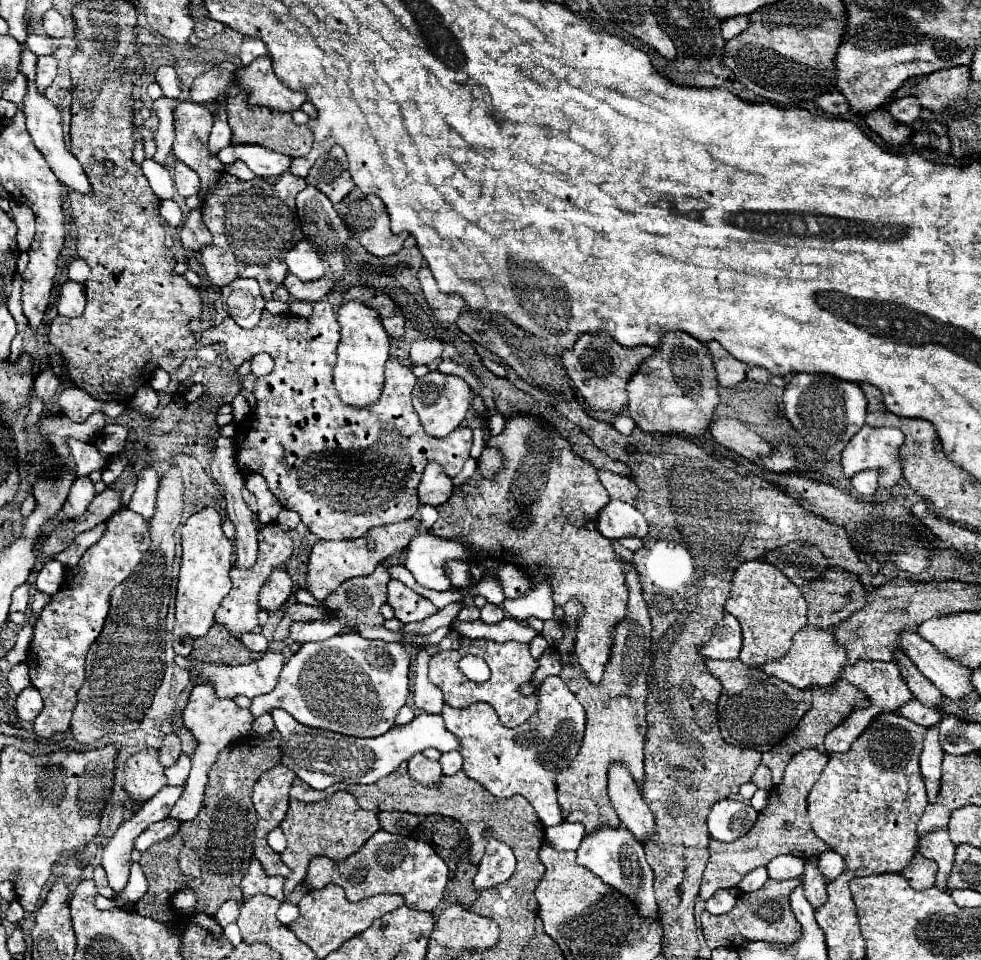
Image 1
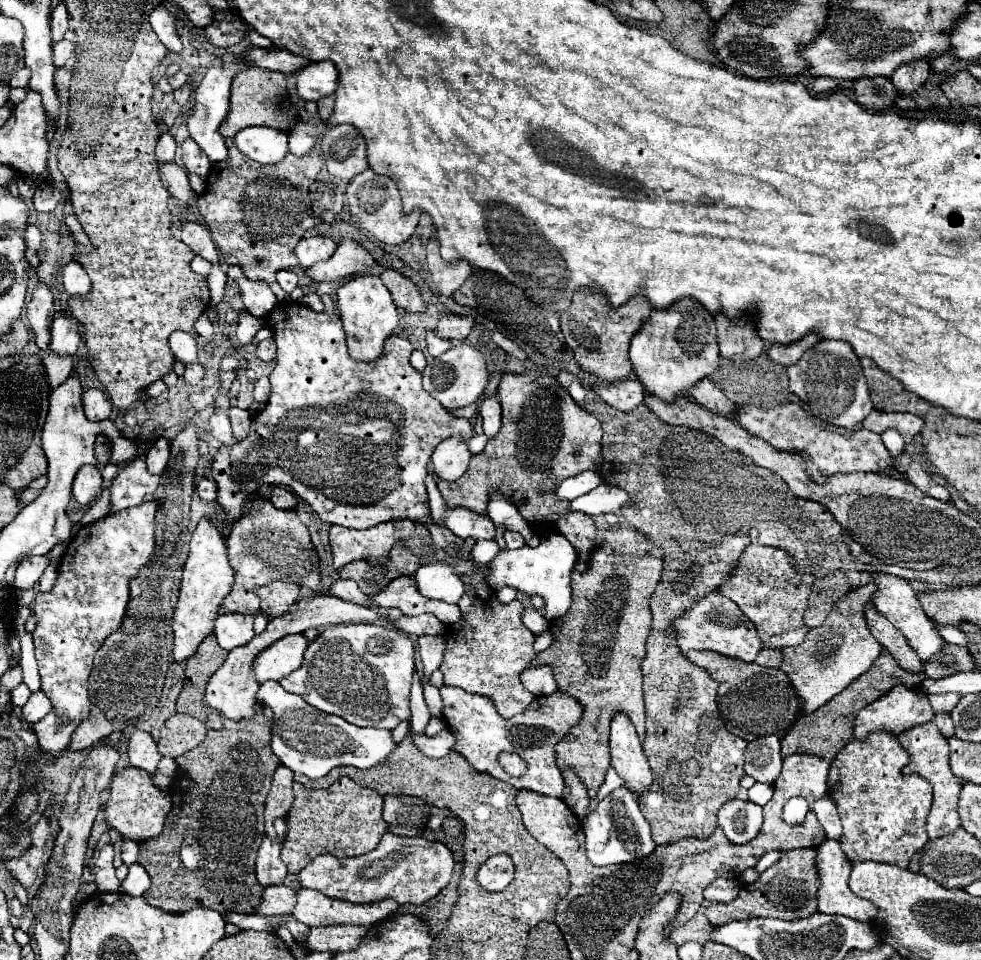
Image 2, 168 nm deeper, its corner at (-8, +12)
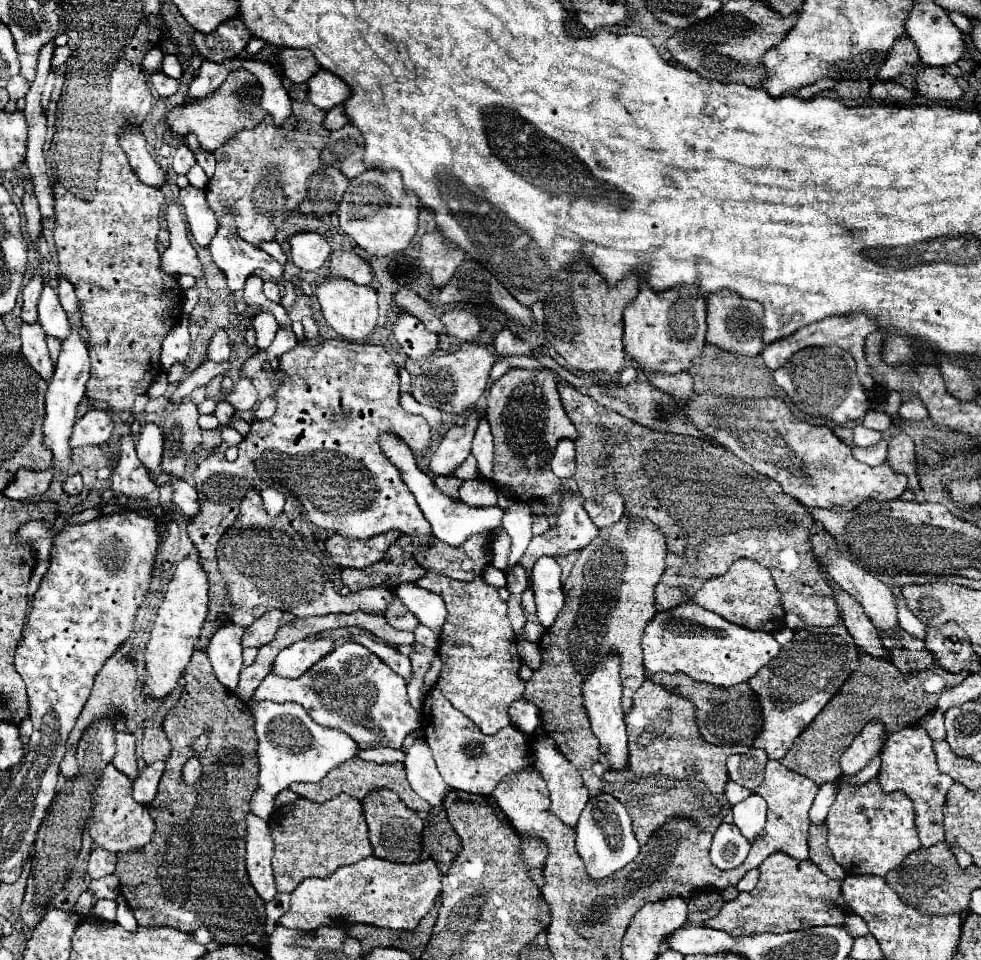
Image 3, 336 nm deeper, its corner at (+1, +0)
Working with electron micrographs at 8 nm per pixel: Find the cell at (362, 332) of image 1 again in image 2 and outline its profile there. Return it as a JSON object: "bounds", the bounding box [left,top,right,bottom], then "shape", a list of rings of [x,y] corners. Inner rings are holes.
{"bounds":[336,276,398,362],"shape":[[[354,276],[336,290],[340,320],[346,330],[348,354],[362,362],[374,362],[382,354],[384,340],[398,326],[398,310],[380,276]]]}

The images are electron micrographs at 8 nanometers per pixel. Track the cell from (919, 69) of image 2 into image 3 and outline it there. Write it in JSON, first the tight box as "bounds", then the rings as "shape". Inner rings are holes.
{"bounds":[879,36,921,82],"shape":[[[901,36],[893,44],[889,58],[885,60],[883,68],[879,70],[879,80],[881,82],[895,82],[907,68],[915,68],[919,64],[921,64],[921,60],[919,60],[915,44],[909,40],[909,36]]]}

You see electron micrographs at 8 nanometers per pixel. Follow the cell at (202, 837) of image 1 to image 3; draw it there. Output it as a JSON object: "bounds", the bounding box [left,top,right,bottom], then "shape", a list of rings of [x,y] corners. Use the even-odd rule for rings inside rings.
{"bounds":[115,650,265,944],"shape":[[[203,650],[193,652],[189,668],[185,668],[183,680],[185,686],[181,698],[169,710],[163,722],[163,730],[173,744],[173,752],[171,758],[165,762],[165,772],[159,782],[159,794],[151,804],[147,804],[149,814],[155,818],[155,834],[143,850],[117,854],[115,876],[121,882],[119,890],[127,898],[139,926],[171,926],[183,932],[195,932],[205,926],[215,934],[217,942],[259,944],[261,936],[265,934],[265,902],[255,894],[245,870],[245,818],[251,812],[251,798],[259,788],[253,716],[249,706],[241,702],[231,690],[227,690],[219,682],[219,678],[215,678],[209,658]],[[205,730],[211,730],[211,738],[207,750],[199,754],[203,774],[195,784],[187,786],[181,780],[181,768],[191,756],[197,756],[191,750],[193,740]]]}

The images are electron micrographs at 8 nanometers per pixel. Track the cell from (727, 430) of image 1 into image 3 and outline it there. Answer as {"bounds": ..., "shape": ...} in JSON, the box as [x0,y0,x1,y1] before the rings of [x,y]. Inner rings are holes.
{"bounds":[649,372,695,400],"shape":[[[689,372],[685,374],[677,374],[677,376],[665,376],[665,374],[649,374],[649,382],[663,390],[665,394],[673,396],[675,400],[689,400],[695,396],[695,388],[693,388],[693,378],[689,376]]]}

